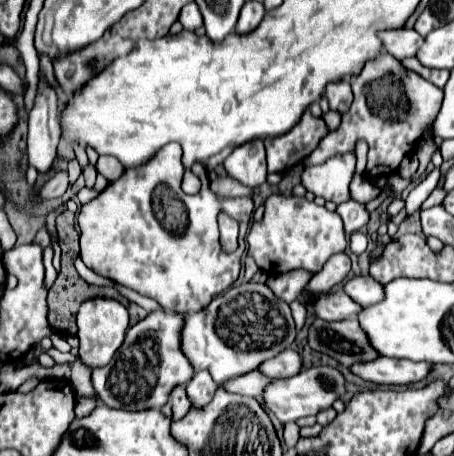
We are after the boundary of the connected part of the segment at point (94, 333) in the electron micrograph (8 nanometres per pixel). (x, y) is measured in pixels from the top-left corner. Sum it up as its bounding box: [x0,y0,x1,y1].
[77,298,129,368]

